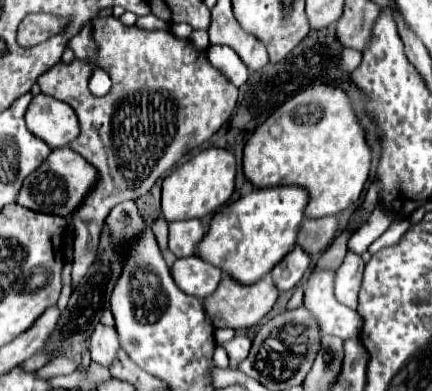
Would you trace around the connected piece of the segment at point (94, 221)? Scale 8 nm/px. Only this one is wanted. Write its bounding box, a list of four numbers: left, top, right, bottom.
[38,17,238,285]

